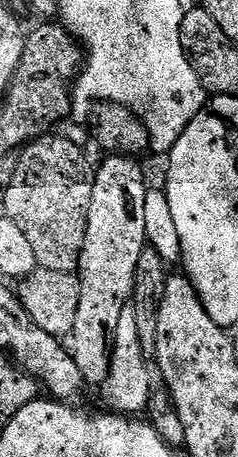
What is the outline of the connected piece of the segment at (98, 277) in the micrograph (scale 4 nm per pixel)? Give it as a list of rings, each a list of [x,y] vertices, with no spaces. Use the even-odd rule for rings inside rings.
[[[114,153],[102,164],[97,164],[92,185],[92,205],[88,205],[88,229],[84,233],[84,247],[78,262],[78,308],[76,309],[76,325],[72,338],[68,343],[76,361],[76,369],[80,369],[83,384],[101,388],[106,382],[112,365],[112,349],[116,341],[116,329],[120,322],[120,313],[131,306],[136,281],[136,264],[140,262],[140,253],[146,248],[144,233],[144,197],[148,190],[146,175],[137,158],[126,153]]]

